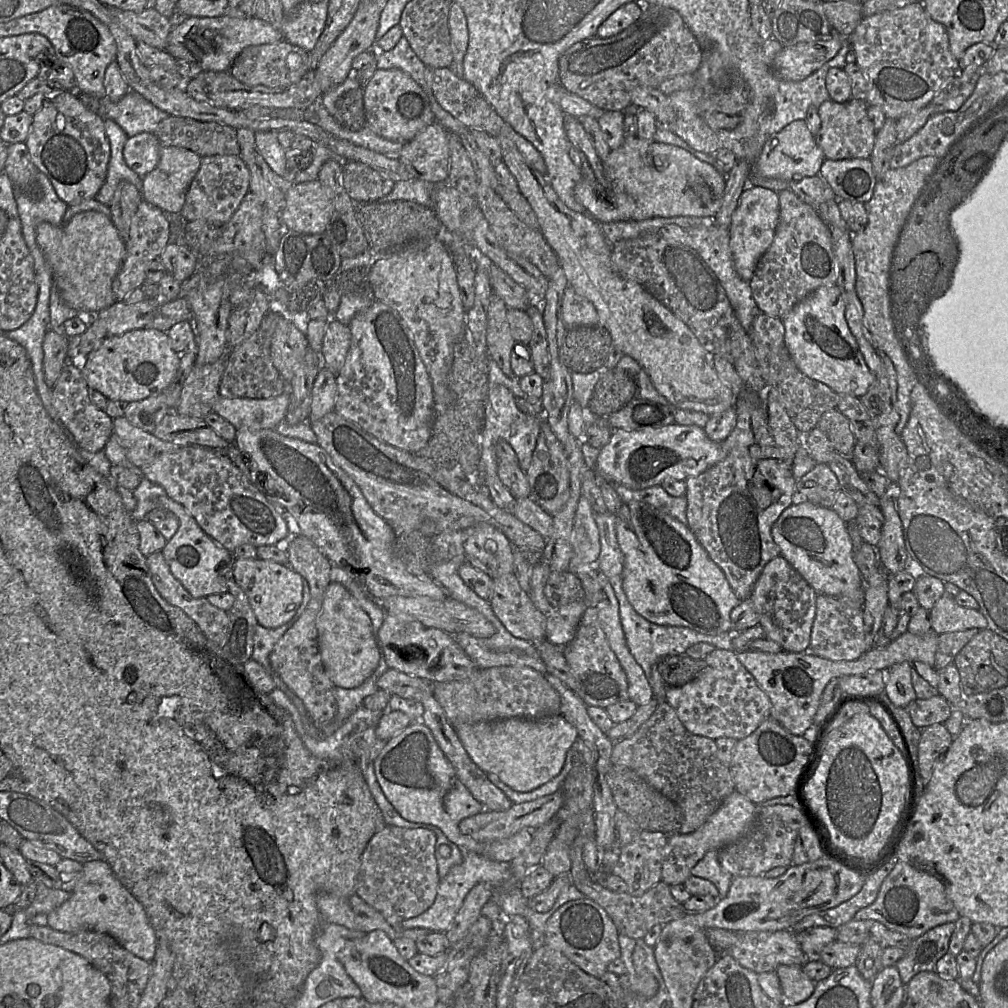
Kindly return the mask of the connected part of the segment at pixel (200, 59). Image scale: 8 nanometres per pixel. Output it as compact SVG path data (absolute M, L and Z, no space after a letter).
M188 17L172 29L165 51L177 60L197 64L202 71L229 71L236 58L248 46L275 43L284 40L281 30L275 29L268 21L256 17Z

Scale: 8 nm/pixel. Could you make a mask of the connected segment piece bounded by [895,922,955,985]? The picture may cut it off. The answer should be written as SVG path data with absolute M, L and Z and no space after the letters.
M955 923L938 925L915 939L895 966L903 984L907 985L920 972L935 971L936 964L949 950Z

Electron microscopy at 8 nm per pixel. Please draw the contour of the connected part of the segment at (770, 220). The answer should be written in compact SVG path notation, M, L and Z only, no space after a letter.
M749 183L743 190L729 226L730 250L738 275L750 283L757 264L772 244L780 217L779 193Z

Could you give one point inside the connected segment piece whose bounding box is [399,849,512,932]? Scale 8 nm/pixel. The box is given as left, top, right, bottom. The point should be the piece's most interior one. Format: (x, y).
(453, 888)

